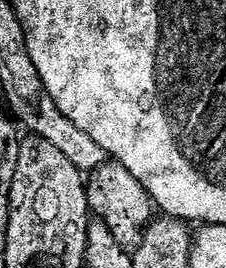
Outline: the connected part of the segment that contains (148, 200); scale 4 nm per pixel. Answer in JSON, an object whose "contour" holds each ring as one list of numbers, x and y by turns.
{"contour":[[105,162,87,173,86,187,91,215,108,227,118,246,135,250,142,242,144,231,154,219,151,194,130,174,130,170,126,170,126,166,115,162]]}

